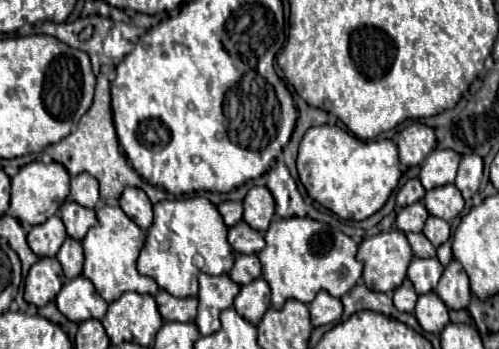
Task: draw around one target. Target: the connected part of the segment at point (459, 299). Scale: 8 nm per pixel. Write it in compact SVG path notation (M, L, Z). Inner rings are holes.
M453 259L445 267L435 291L449 309L465 309L469 305L469 299L471 299L469 277L467 277L465 269L461 267L461 263L457 263Z

